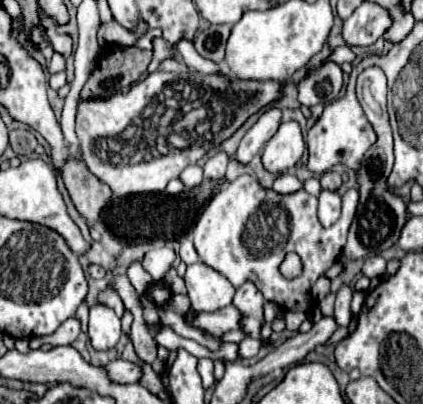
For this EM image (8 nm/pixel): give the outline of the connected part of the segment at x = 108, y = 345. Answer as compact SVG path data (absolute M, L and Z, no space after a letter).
M93 305L89 313L89 341L95 351L113 349L121 337L121 319L113 309Z

